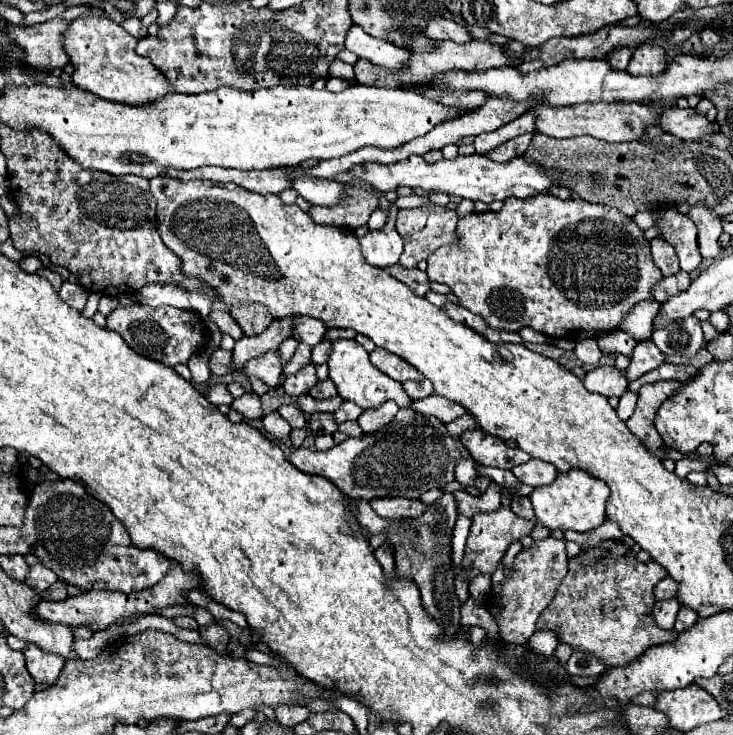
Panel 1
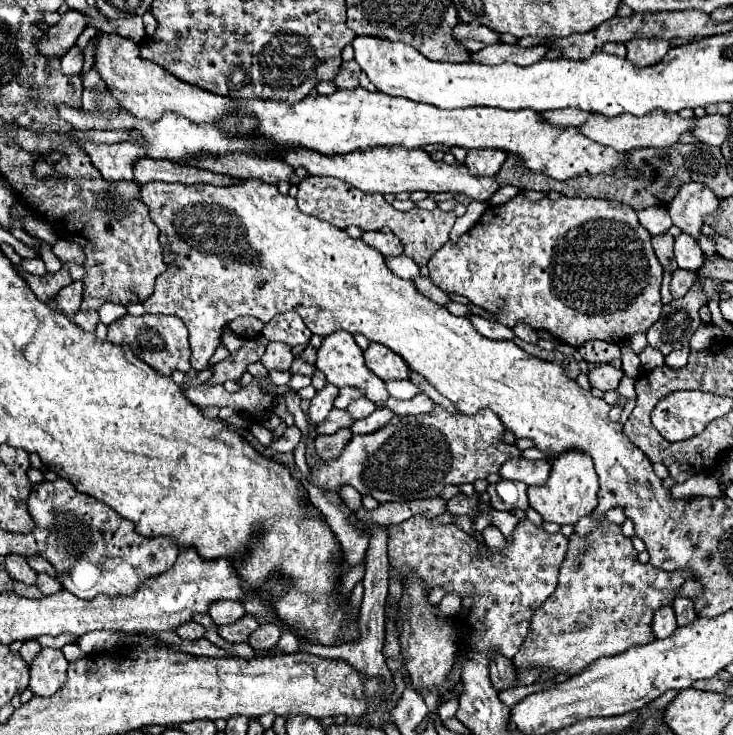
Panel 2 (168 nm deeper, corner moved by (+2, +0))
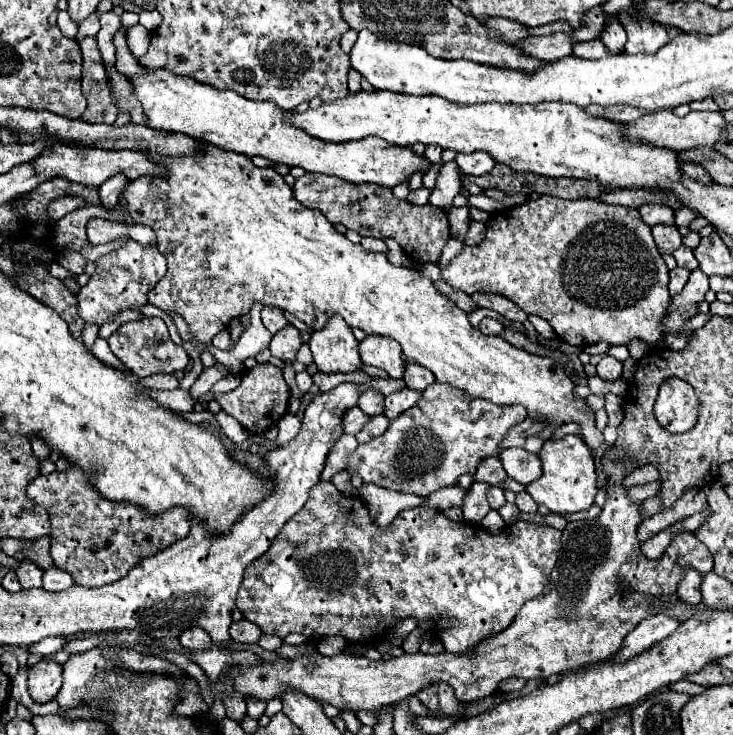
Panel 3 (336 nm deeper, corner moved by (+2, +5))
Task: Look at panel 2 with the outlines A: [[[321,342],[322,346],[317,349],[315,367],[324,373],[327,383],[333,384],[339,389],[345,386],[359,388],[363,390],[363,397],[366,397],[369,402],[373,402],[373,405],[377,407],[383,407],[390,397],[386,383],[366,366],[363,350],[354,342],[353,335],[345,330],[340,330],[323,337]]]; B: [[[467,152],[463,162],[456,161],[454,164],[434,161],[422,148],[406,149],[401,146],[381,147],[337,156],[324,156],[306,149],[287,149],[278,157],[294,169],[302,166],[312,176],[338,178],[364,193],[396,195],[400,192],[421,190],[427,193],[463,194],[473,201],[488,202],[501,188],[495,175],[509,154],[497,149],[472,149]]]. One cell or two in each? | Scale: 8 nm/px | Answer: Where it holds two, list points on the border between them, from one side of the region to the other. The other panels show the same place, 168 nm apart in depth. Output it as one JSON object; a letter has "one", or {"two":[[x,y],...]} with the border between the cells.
{"A":"one","B":{"two":[[462,163],[471,173],[476,175],[494,175]]}}

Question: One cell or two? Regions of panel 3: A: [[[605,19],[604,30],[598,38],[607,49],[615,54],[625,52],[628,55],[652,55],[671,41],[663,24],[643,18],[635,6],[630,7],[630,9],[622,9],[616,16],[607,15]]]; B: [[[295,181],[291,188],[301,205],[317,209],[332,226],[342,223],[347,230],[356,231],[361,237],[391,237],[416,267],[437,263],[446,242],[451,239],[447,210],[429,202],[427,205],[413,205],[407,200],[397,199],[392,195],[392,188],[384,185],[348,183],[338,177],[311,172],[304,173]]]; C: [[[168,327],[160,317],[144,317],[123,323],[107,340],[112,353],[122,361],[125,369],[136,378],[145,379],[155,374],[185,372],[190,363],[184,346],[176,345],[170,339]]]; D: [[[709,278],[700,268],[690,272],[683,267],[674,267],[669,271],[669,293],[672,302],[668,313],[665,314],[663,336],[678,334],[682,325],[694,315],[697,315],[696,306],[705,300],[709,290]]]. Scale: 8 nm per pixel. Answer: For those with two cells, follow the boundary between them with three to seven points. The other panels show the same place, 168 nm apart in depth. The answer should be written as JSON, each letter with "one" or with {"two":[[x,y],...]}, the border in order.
{"A":{"two":[[616,16],[625,31],[626,40],[623,51]]},"B":"one","C":"one","D":{"two":[[690,272],[681,290],[672,297]]}}

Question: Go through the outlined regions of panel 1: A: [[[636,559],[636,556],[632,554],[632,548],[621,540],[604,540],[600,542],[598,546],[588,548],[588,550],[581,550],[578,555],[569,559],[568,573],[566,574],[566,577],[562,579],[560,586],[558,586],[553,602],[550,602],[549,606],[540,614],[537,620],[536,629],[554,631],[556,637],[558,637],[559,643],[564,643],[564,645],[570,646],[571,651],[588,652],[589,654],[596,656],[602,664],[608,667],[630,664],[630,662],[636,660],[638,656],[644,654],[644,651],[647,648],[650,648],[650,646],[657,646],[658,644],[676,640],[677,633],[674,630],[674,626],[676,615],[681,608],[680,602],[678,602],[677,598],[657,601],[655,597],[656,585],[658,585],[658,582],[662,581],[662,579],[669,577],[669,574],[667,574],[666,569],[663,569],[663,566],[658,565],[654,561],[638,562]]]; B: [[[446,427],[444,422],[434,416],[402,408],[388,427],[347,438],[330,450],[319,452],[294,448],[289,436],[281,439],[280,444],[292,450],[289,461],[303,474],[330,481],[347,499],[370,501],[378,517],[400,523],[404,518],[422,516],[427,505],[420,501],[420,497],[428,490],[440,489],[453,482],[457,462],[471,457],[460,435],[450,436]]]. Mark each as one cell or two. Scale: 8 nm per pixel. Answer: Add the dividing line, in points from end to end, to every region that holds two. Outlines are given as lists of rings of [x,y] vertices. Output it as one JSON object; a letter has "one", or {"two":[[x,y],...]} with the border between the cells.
{"A":{"two":[[656,600],[651,612],[653,620],[663,629],[673,629]]},"B":{"two":[[419,499],[385,496],[377,497],[370,501]]}}

